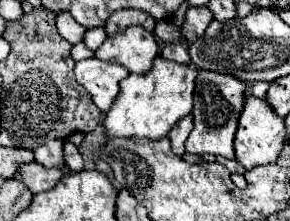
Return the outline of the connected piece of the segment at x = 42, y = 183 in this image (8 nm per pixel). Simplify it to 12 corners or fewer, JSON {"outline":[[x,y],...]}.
{"outline":[[32,161],[20,167],[22,181],[32,193],[52,189],[64,167],[42,167]]}

